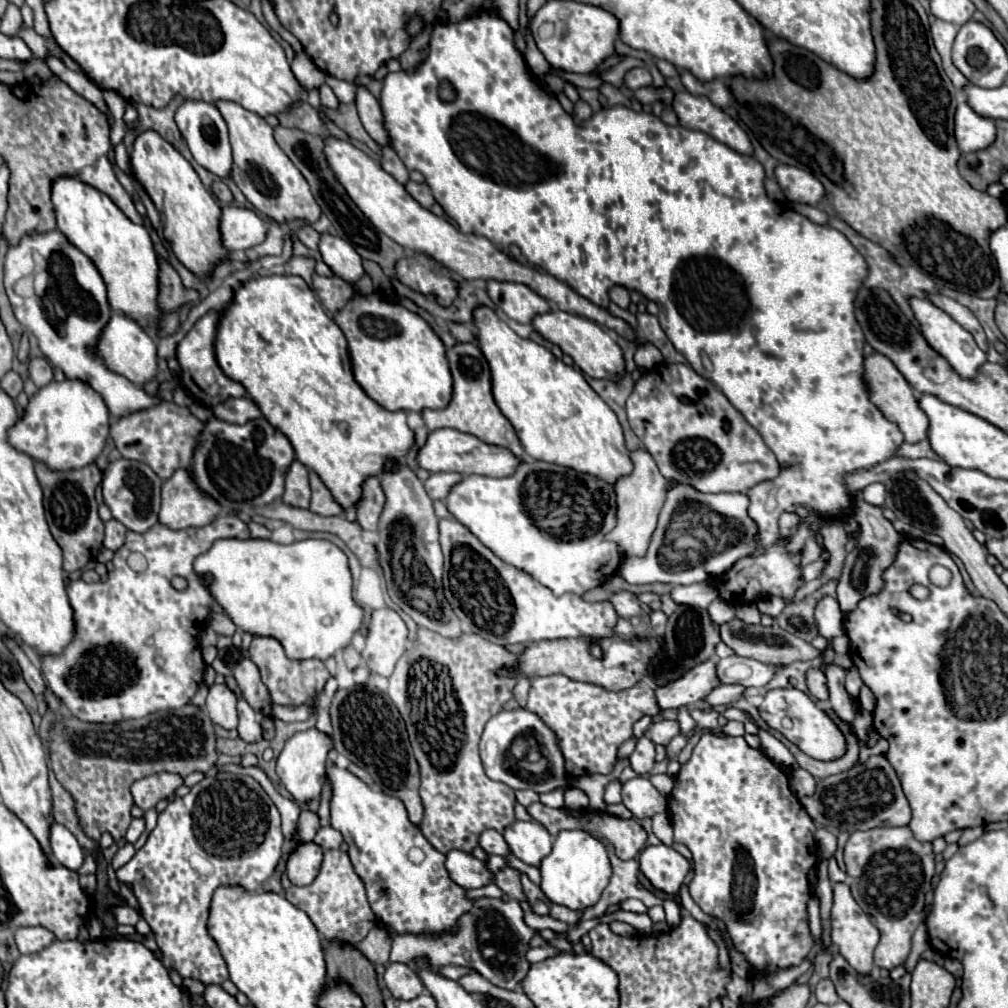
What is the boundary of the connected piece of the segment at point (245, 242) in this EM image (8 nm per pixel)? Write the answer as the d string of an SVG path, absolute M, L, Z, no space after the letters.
M235 205L223 207L219 231L221 231L223 247L231 253L259 245L267 233L261 217L255 211L241 209Z

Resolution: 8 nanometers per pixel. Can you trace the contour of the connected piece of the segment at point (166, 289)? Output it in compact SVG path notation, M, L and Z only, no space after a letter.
M159 259L159 263L161 263L161 275L159 275L159 281L161 281L159 307L161 307L165 313L167 313L167 311L175 311L175 309L179 309L183 303L193 301L193 299L199 297L197 291L193 291L193 289L189 289L189 291L183 289L181 279L179 279L177 271L175 271L171 265L163 263L161 259Z

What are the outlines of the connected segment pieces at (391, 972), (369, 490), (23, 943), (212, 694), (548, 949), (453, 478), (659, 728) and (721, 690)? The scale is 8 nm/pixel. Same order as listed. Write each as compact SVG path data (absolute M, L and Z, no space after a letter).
M391 963L383 979L395 999L415 999L425 991L419 973L405 963Z
M367 477L361 485L361 497L357 501L357 519L363 529L377 529L377 515L381 515L381 507L385 503L381 485L377 477Z
M21 927L15 931L15 945L21 953L37 953L45 949L55 937L43 927Z
M211 685L207 695L207 713L215 725L223 729L237 729L237 697L235 693L223 685Z
M541 945L541 947L531 948L525 954L527 960L530 963L538 963L541 961L545 961L545 959L549 959L549 957L553 957L553 955L559 955L561 951L557 949L557 947L551 947L551 945Z
M431 473L429 479L425 481L425 491L431 499L445 499L449 489L461 479L463 475L459 473Z
M665 717L655 719L655 721L651 723L651 727L647 729L649 739L651 739L653 743L657 743L657 745L667 745L667 743L669 743L675 735L679 735L679 733L681 733L679 721L675 721L675 719L665 719Z
M719 685L715 687L707 697L705 697L705 703L711 705L711 707L719 707L719 705L727 705L727 703L733 703L735 699L741 697L745 687L741 685Z

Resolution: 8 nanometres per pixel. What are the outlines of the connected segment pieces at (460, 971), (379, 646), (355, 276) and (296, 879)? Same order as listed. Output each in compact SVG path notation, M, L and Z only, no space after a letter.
M443 967L440 968L438 972L440 975L453 980L458 980L466 974L475 973L473 969L467 967Z
M377 609L371 615L361 659L373 675L389 677L397 659L405 653L407 627L393 609Z
M321 235L319 251L323 255L323 261L331 267L333 275L343 279L345 283L355 285L365 275L361 257L343 239L337 239L333 235Z
M305 843L305 845L297 847L287 861L289 881L299 887L309 885L319 873L321 861L323 861L323 851L315 843Z

